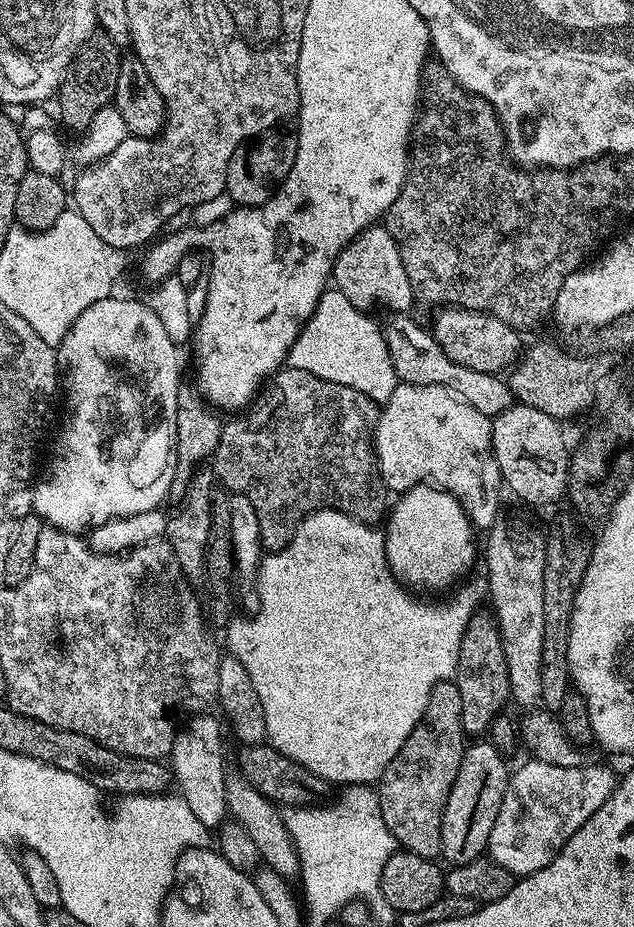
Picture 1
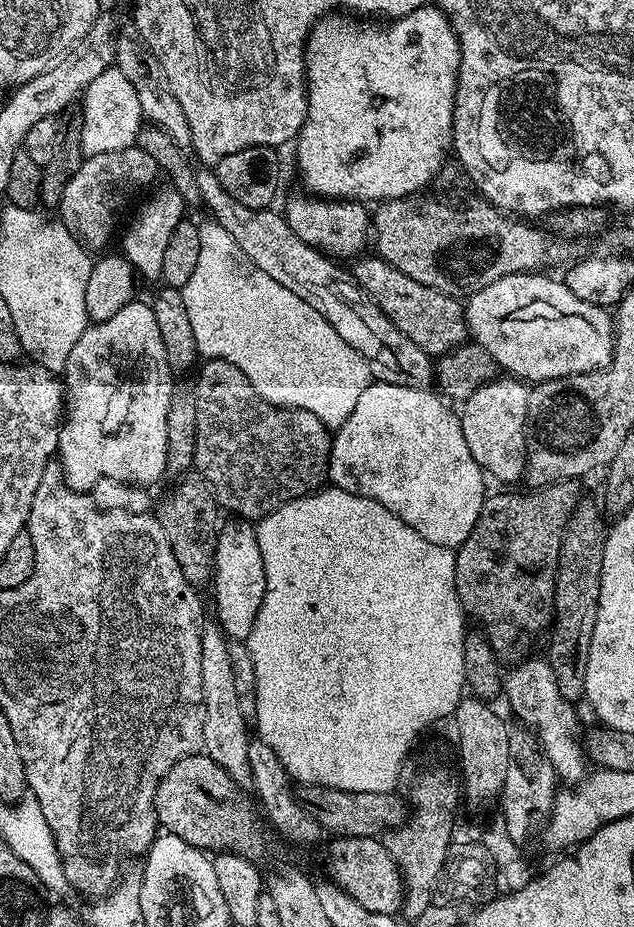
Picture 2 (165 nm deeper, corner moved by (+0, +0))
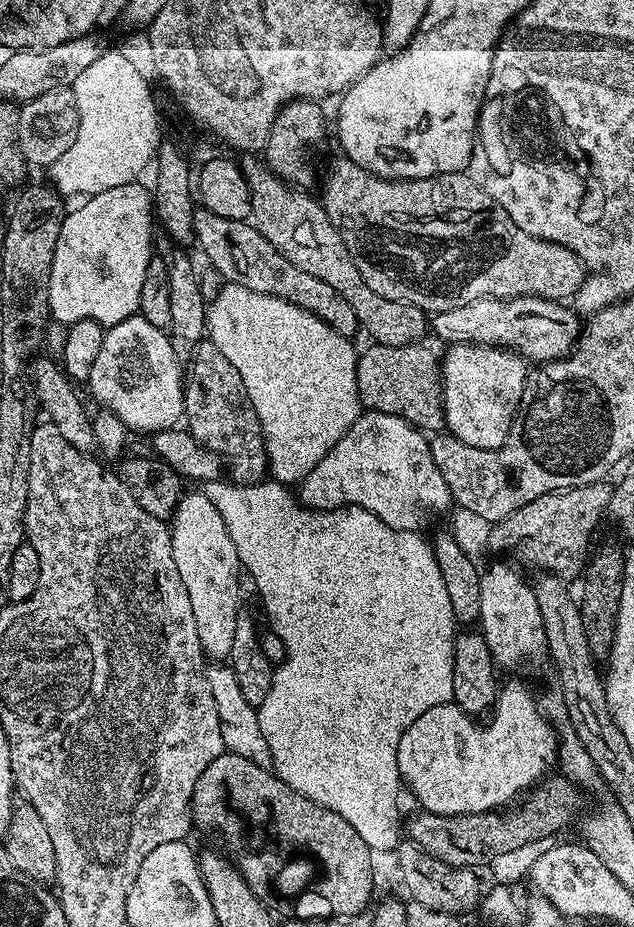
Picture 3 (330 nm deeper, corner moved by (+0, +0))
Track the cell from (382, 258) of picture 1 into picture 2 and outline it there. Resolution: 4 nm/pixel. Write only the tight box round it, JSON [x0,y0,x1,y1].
[282,194,372,261]

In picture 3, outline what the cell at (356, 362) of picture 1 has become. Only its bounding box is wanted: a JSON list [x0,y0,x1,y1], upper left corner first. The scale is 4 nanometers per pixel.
[207,283,362,486]

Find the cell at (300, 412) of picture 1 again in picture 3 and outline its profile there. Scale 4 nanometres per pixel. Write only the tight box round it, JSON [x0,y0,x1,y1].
[183,338,268,484]

